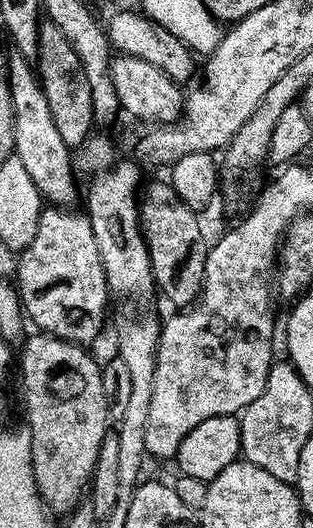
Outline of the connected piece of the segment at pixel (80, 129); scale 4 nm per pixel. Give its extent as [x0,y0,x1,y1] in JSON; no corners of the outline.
[37,21,95,149]

